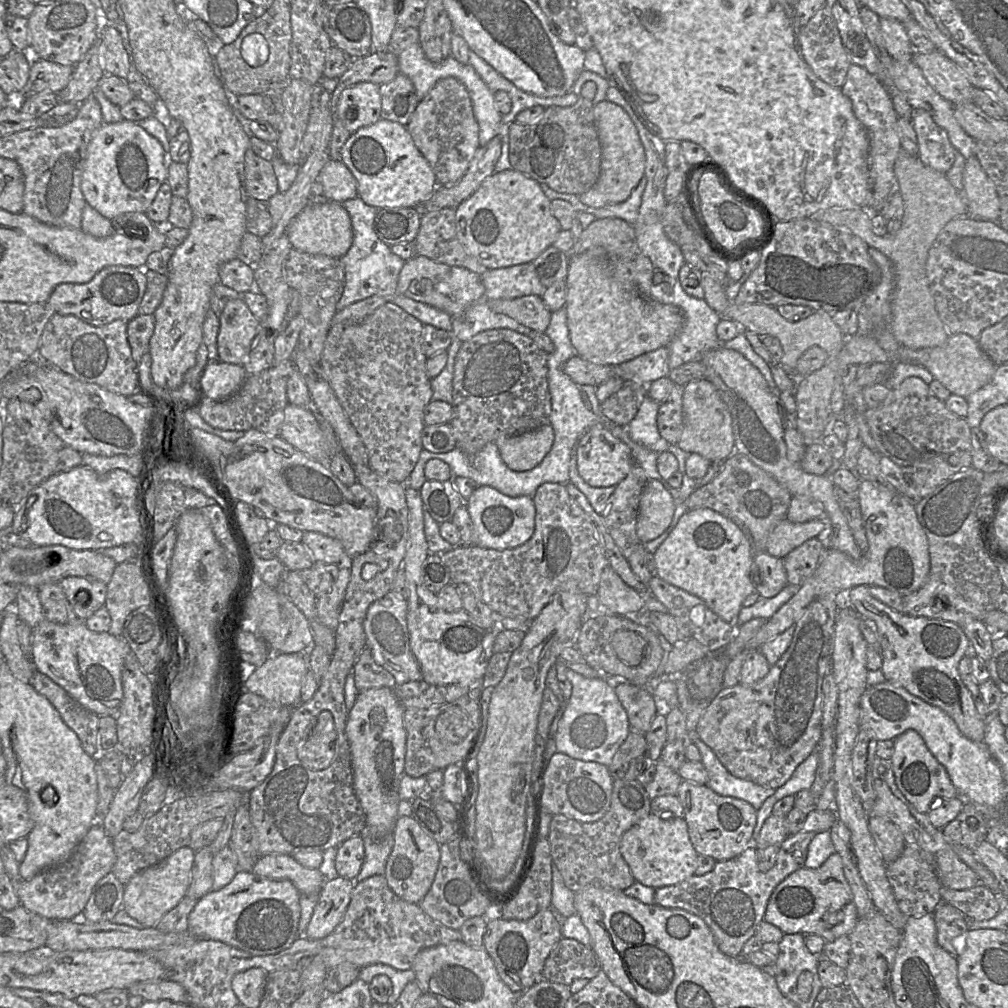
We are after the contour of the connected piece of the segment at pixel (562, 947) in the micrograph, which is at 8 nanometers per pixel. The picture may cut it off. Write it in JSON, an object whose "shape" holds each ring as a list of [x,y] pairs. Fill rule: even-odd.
{"shape":[[[562,936],[546,959],[542,977],[571,985],[579,978],[591,980],[600,970],[600,962],[590,946]]]}

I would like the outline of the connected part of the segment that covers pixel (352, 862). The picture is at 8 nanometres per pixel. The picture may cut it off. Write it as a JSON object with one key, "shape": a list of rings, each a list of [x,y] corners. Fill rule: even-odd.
{"shape":[[[354,835],[344,841],[337,851],[335,868],[341,877],[354,880],[364,863],[365,849],[361,835]]]}

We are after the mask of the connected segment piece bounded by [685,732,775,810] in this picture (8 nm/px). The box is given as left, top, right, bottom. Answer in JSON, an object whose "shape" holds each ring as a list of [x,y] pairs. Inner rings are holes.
{"shape":[[[686,732],[686,739],[695,744],[701,756],[701,762],[707,772],[706,785],[721,796],[741,799],[757,810],[763,802],[774,794],[775,789],[737,778],[730,774],[719,761],[715,753],[700,740],[696,732]]]}

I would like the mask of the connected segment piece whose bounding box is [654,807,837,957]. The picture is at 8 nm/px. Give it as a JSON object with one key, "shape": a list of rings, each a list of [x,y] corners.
{"shape":[[[834,807],[832,809],[811,809],[806,816],[802,828],[795,834],[788,835],[780,844],[775,865],[768,871],[763,872],[758,867],[757,848],[751,843],[738,856],[717,861],[714,868],[704,875],[693,875],[681,883],[656,888],[655,904],[666,908],[679,908],[700,917],[710,928],[714,940],[724,954],[731,957],[740,957],[744,944],[756,934],[756,929],[764,919],[765,910],[769,898],[776,888],[787,876],[804,866],[808,846],[811,840],[820,832],[830,831],[837,819]]]}

